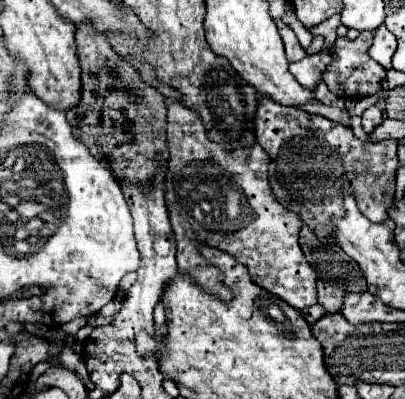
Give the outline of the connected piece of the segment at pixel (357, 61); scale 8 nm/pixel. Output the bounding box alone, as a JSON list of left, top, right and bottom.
[323,31,385,99]

